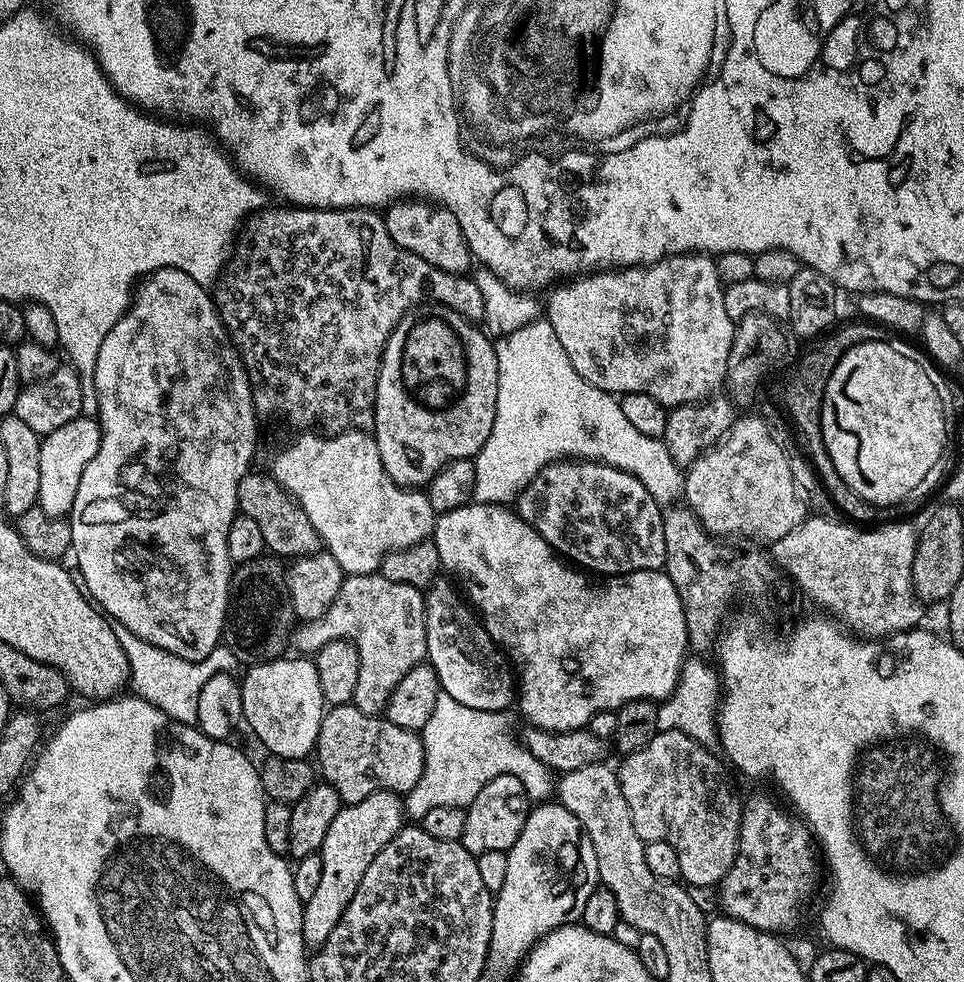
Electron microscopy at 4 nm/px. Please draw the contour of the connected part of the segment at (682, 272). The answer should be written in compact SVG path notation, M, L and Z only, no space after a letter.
M682 252L653 264L597 270L557 283L547 293L546 319L558 334L571 365L586 382L613 394L648 392L650 398L658 398L671 410L679 404L695 404L725 383L736 324L726 314L724 290L711 255Z

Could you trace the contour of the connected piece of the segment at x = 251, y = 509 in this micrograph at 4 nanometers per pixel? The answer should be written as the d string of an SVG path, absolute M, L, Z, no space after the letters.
M248 471L242 482L238 482L238 509L243 515L254 518L254 522L261 527L265 549L280 558L310 556L321 551L318 530L314 530L310 518L306 518L299 504L280 487L280 483L273 476L265 473L263 476L256 471Z

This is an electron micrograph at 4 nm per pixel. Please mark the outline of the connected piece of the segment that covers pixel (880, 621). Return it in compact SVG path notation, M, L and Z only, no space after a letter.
M809 515L807 520L794 526L790 534L782 534L780 540L771 541L771 557L791 577L792 584L799 591L801 588L814 603L824 607L821 609L825 613L835 616L861 637L883 638L891 636L893 632L906 632L909 628L917 627L923 621L920 619L924 616L925 608L912 585L917 529L908 524L880 524L877 528L868 528L872 526L857 526L840 520Z

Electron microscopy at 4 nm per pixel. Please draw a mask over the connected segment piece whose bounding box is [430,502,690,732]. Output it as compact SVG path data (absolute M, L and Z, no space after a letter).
M469 502L460 508L439 513L430 539L438 546L441 569L460 579L461 586L468 591L473 606L477 608L475 611L478 613L480 623L514 665L514 672L518 677L518 708L520 704L520 712L528 719L527 723L531 727L551 732L569 732L575 728L585 727L590 722L590 718L599 712L610 712L635 700L661 702L675 690L676 683L679 682L680 668L684 664L685 657L689 655L690 649L682 598L678 594L678 590L674 590L674 582L670 582L670 578L663 570L626 572L622 576L607 577L603 581L605 584L591 584L587 580L589 577L579 567L565 562L560 553L555 552L548 545L546 538L542 538L542 534L538 534L538 530L531 528L522 517L516 515L511 507L504 504Z

